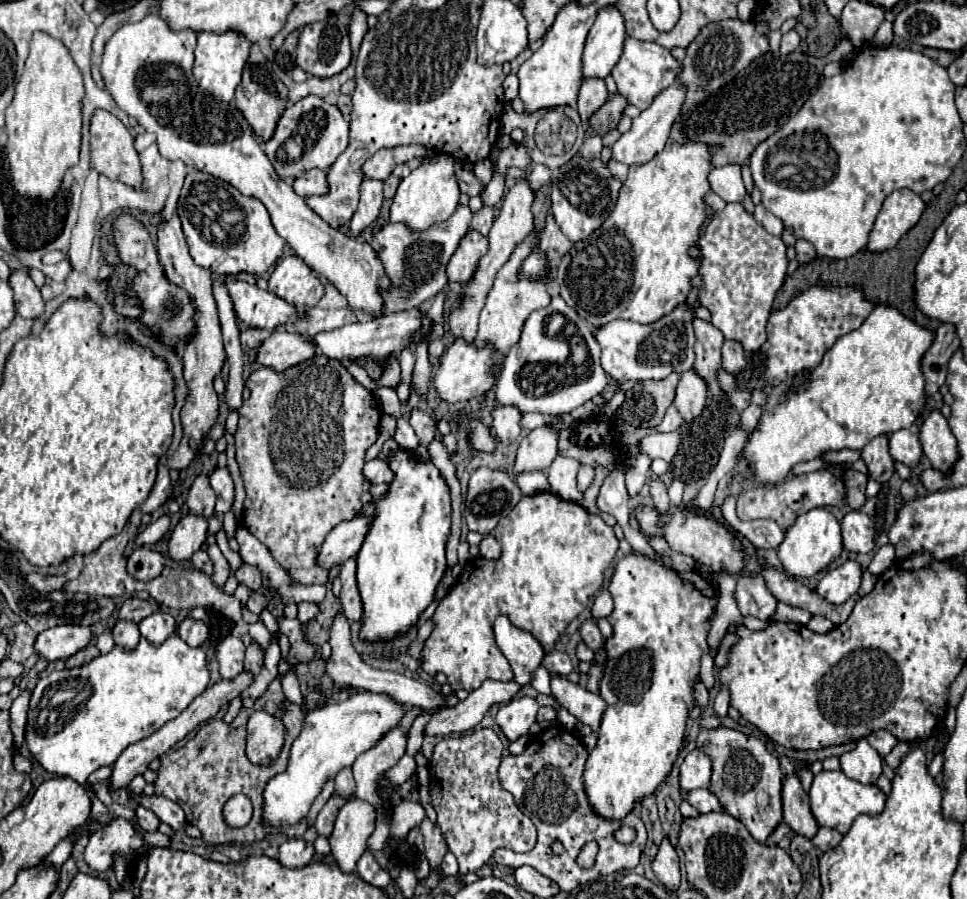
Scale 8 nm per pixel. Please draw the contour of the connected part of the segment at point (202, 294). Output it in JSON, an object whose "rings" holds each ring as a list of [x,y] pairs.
{"rings":[[[177,214],[169,222],[159,224],[159,258],[163,264],[165,276],[173,284],[181,286],[195,306],[195,316],[193,316],[195,332],[189,336],[183,348],[183,366],[185,366],[183,374],[185,374],[187,386],[191,388],[191,396],[189,396],[189,402],[181,410],[181,422],[183,422],[183,432],[191,436],[191,448],[197,448],[203,436],[209,432],[209,428],[217,420],[217,394],[213,390],[213,378],[221,372],[223,362],[225,362],[223,334],[221,334],[217,304],[213,296],[213,274],[193,262],[189,248],[185,244],[185,236],[183,236]]]}

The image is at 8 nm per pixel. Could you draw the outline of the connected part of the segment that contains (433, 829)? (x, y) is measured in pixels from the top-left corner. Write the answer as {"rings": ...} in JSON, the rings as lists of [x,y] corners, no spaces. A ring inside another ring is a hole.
{"rings":[[[423,818],[421,822],[421,832],[423,832],[423,838],[425,838],[425,856],[433,866],[439,868],[443,856],[447,854],[447,842],[445,842],[445,836],[441,834],[439,826],[435,822],[431,822],[429,818]]]}

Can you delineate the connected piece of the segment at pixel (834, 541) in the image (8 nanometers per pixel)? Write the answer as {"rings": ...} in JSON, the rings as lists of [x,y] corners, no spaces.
{"rings":[[[813,508],[805,514],[801,514],[795,524],[787,530],[785,540],[781,542],[777,556],[783,564],[783,568],[791,574],[791,576],[799,576],[799,578],[811,578],[817,572],[829,568],[843,552],[843,538],[841,538],[841,524],[837,522],[837,518],[825,510],[825,508]]]}

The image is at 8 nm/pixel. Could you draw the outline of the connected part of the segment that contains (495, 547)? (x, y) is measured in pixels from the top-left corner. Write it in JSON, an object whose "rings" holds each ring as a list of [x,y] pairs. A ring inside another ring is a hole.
{"rings":[[[491,534],[483,538],[483,542],[479,544],[479,550],[481,550],[483,558],[489,558],[489,560],[499,560],[501,558],[501,544]]]}

